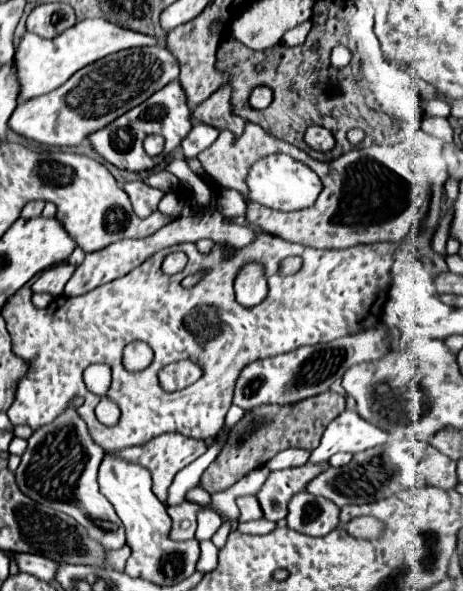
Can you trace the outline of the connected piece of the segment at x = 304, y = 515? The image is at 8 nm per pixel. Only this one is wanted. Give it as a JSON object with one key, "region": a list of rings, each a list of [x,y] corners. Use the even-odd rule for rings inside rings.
{"region":[[[309,492],[295,494],[289,502],[287,526],[307,534],[325,536],[339,524],[339,508],[327,498],[313,496]]]}

